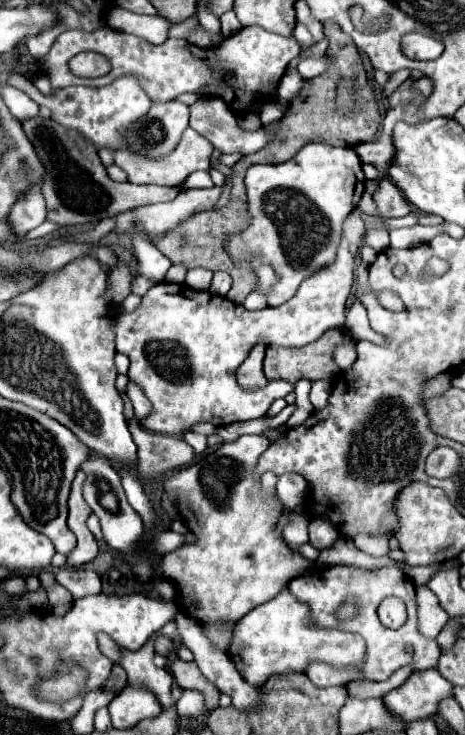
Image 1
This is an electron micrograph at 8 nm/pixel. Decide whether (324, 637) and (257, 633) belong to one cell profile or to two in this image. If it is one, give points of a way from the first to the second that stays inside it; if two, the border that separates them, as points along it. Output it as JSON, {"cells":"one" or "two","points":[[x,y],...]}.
{"cells":"one","points":[[290,640]]}

